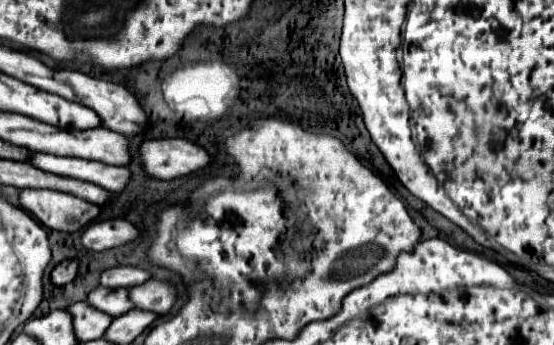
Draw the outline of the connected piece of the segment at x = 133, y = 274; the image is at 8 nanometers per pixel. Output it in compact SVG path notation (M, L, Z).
M112 267L112 269L102 273L100 285L110 287L110 289L136 287L136 285L142 285L144 281L148 281L150 277L152 275L146 269L138 269L138 267Z

